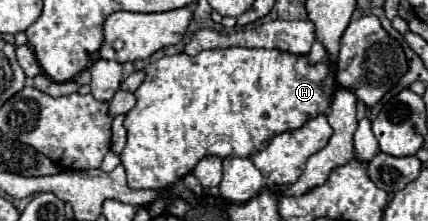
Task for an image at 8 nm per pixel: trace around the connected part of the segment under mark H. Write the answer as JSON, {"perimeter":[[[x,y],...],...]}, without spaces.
{"perimeter":[[[361,16],[351,22],[341,36],[341,48],[335,68],[329,60],[311,64],[307,56],[297,56],[281,50],[265,48],[215,48],[201,50],[195,56],[173,54],[163,56],[143,68],[145,78],[135,90],[137,104],[125,114],[127,144],[121,152],[121,164],[127,170],[127,184],[131,190],[159,190],[167,192],[177,180],[191,174],[197,162],[207,154],[215,142],[229,142],[233,156],[249,158],[267,148],[267,144],[281,132],[297,130],[307,120],[323,114],[331,106],[337,88],[351,90],[367,108],[375,106],[407,72],[407,56],[403,46],[391,38],[377,16]]]}

